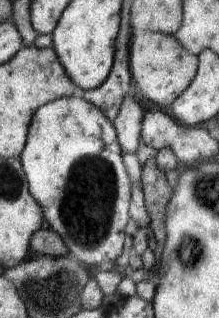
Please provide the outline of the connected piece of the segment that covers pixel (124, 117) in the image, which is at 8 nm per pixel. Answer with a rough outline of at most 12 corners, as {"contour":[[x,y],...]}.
{"contour":[[128,94],[113,121],[122,153],[142,143],[144,111]]}

